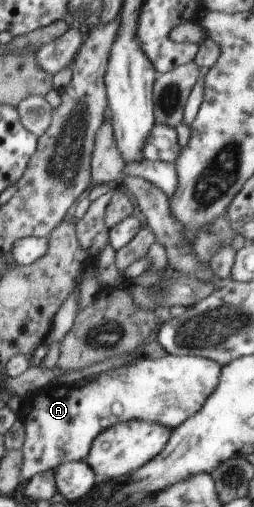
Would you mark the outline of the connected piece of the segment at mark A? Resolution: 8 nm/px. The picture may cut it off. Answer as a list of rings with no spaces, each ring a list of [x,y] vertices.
[[[168,354],[162,359],[142,358],[132,365],[118,367],[98,376],[98,379],[78,387],[77,385],[47,385],[32,390],[22,399],[18,418],[25,425],[25,441],[21,448],[23,461],[20,482],[28,482],[40,473],[56,470],[70,461],[83,461],[91,451],[95,438],[111,426],[129,420],[145,420],[161,424],[171,431],[186,419],[193,417],[212,395],[221,377],[223,367],[216,361],[199,356],[176,356]]]

